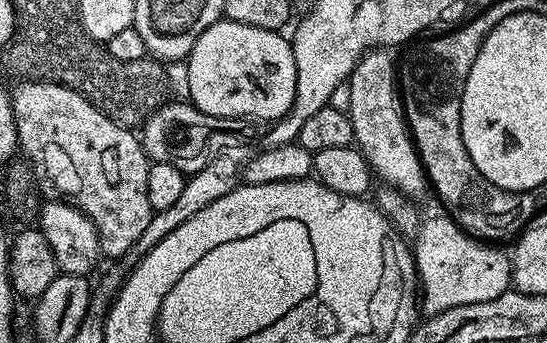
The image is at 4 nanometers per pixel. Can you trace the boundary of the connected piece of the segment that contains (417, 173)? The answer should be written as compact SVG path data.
M369 50L365 52L364 56L360 61L357 62L356 68L352 71L351 76L348 77L346 83L348 89L350 90L350 102L346 109L348 117L352 120L352 135L354 137L355 147L360 149L360 153L365 156L368 160L368 167L372 169L373 173L377 177L380 176L384 179L383 183L389 188L397 188L398 191L409 198L417 198L424 192L424 187L427 189L429 187L430 181L425 173L423 164L420 163L420 155L416 152L416 144L412 141L412 133L408 130L408 120L404 117L404 101L401 97L400 90L398 87L398 64L394 59L392 61L393 53L388 50Z

